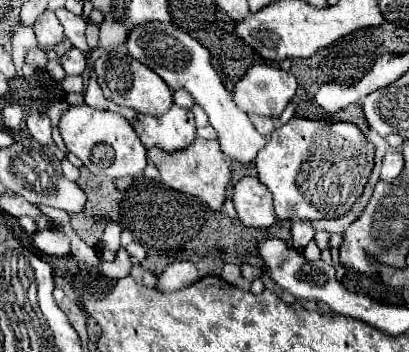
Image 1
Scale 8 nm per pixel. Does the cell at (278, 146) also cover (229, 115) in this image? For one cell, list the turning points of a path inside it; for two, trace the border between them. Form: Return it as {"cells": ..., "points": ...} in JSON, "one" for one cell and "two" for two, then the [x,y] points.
{"cells":"two","points":[[253,163],[253,161],[256,159],[256,156],[258,155],[258,152],[267,144],[268,138]]}

